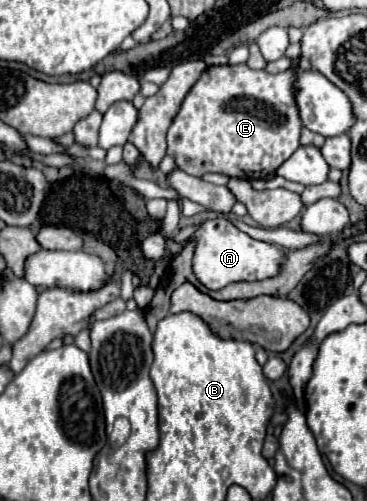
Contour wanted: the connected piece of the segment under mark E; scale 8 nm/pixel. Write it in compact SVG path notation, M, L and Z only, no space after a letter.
M212 65L194 83L168 129L168 155L176 159L182 171L194 177L224 173L238 179L264 179L300 147L300 131L302 121L294 103L294 75L290 71L270 75L248 65Z

